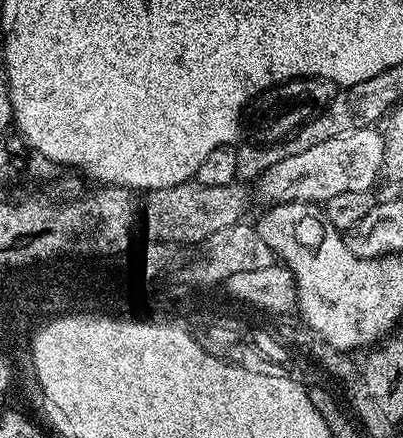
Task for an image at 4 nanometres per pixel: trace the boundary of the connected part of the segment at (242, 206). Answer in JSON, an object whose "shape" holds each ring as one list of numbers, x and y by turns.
{"shape":[[191,181,149,192,140,211,140,227,146,230,145,238,150,241,202,245,212,237,212,233,220,233,220,229,228,229,228,225,243,222,249,207,250,191,242,181,228,185,200,185]]}

